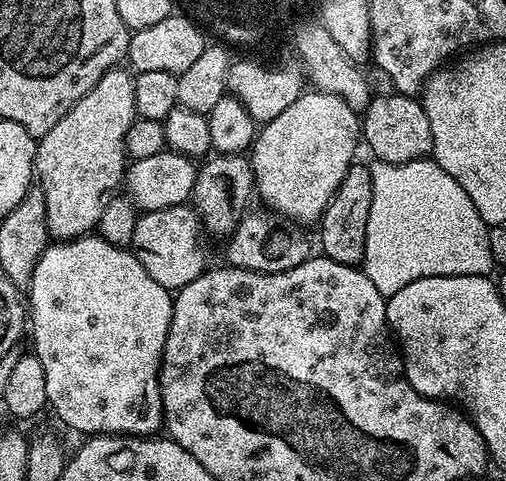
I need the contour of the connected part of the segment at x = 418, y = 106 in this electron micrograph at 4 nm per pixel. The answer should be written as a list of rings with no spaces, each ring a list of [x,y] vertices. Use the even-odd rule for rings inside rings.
[[[378,93],[362,113],[362,138],[372,149],[377,162],[389,162],[397,166],[429,157],[434,144],[434,132],[430,132],[430,120],[424,111],[423,101],[410,94]]]

